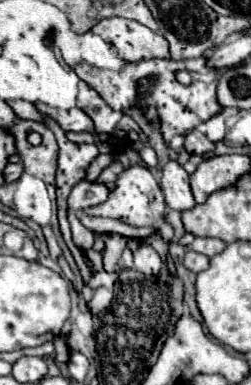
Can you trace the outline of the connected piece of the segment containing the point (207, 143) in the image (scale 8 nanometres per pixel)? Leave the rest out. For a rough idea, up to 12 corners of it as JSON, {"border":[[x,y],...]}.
{"border":[[194,129],[186,135],[184,147],[190,155],[214,151],[214,143]]}

